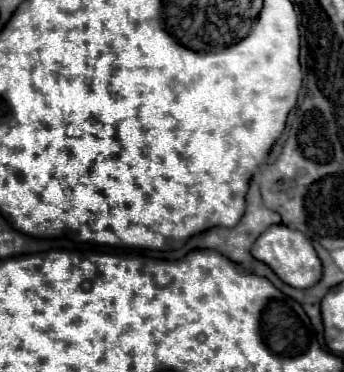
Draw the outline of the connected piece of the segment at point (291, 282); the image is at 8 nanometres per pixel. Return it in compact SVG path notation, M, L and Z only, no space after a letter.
M284 224L270 226L264 234L260 234L260 238L252 246L252 256L256 260L268 264L276 272L276 276L292 288L310 288L322 276L322 264L320 264L320 258L314 250L312 242L298 230L292 230Z

